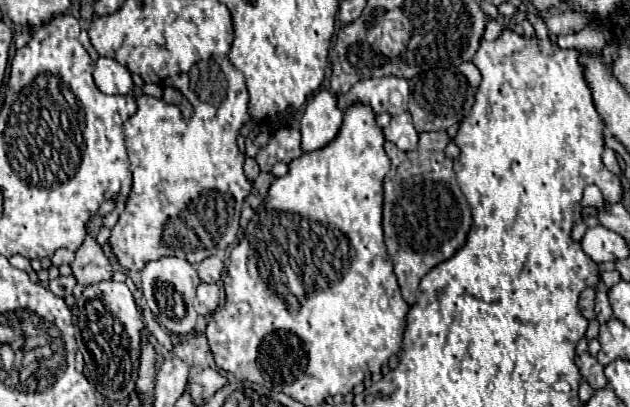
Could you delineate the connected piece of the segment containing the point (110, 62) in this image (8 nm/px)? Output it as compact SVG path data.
M99 58L93 72L95 84L103 94L131 94L133 80L127 68L123 68L113 58Z

